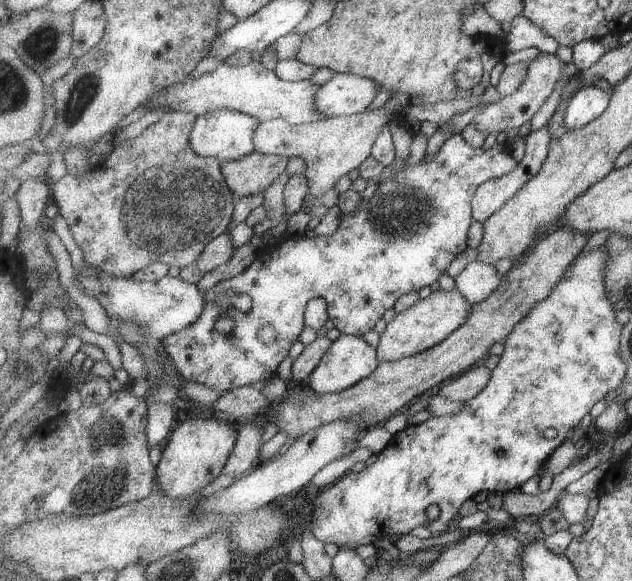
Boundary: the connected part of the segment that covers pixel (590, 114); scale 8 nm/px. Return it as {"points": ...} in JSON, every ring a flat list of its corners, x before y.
{"points":[[581,87,574,94,564,114,564,124,569,130,587,126,599,118,612,102,612,88]]}

